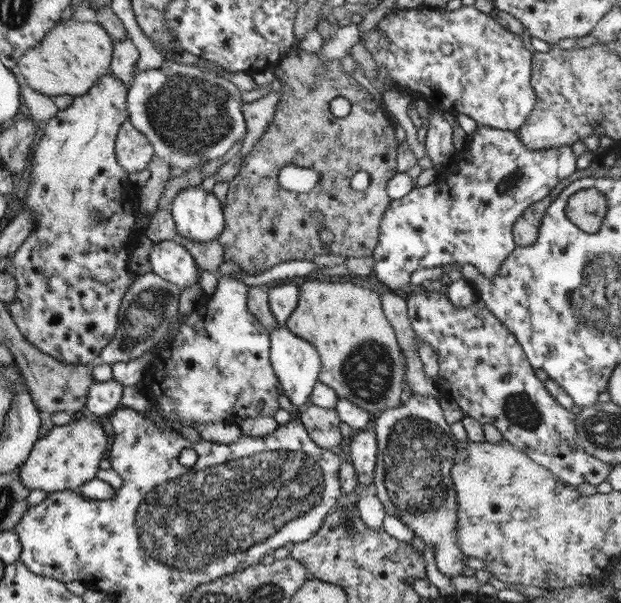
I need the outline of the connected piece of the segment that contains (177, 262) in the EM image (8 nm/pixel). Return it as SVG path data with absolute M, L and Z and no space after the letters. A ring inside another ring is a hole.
M163 240L153 243L149 254L151 271L177 289L183 291L185 287L193 285L199 275L197 266L189 252L175 240Z

